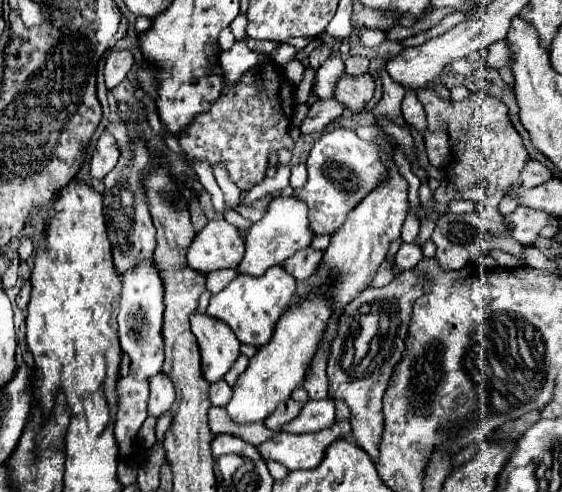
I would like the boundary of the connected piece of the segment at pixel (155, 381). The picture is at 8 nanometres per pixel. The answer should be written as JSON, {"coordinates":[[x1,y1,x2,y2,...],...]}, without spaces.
{"coordinates":[[163,372,149,378,149,388,151,388,149,414,159,418,163,412,167,412,171,408,173,398,175,398,175,388,173,388,171,380]]}

